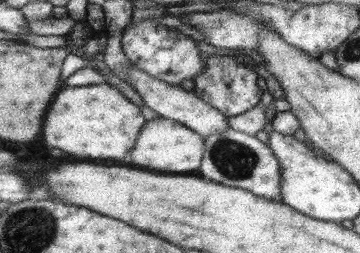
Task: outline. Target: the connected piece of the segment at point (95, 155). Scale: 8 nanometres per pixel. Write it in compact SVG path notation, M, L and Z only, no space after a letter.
M106 81L98 85L84 87L65 87L58 93L50 115L46 115L46 127L42 127L44 143L58 147L70 157L84 161L122 161L134 141L146 125L138 105L128 101L115 86Z

